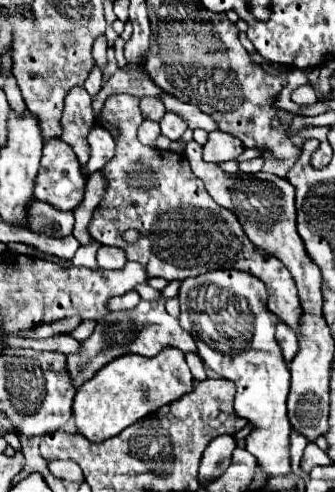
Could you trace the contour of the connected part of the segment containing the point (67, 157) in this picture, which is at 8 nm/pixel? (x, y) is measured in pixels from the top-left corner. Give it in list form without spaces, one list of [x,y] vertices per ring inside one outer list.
[[[63,140],[45,142],[41,168],[35,184],[35,198],[41,202],[49,202],[57,210],[75,210],[83,200],[83,188],[85,188],[85,178],[79,170],[79,162],[73,148]]]

